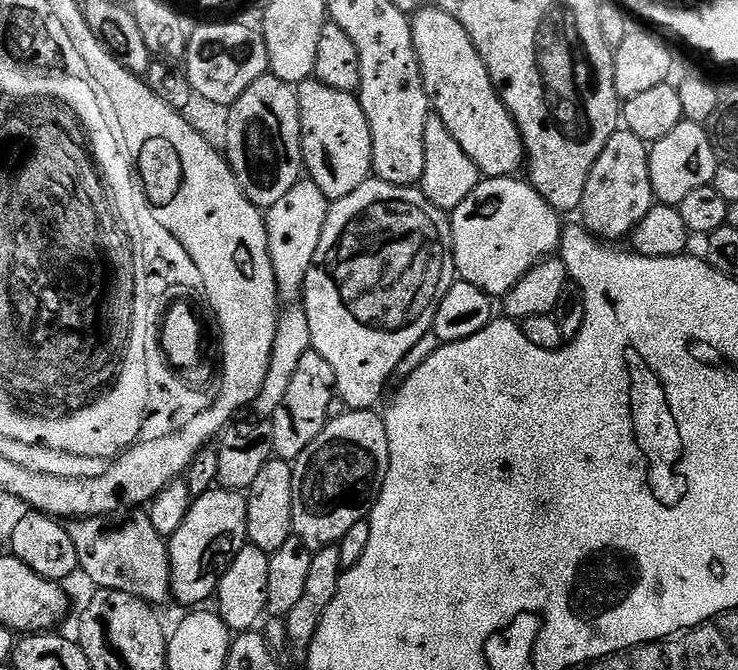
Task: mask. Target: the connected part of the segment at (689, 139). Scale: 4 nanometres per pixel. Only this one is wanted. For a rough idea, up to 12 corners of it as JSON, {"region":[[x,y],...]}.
{"region":[[684,120],[651,145],[659,203],[709,187],[718,157],[709,129]]}

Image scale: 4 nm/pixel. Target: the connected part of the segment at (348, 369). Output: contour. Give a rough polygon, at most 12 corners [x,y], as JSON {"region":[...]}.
{"region":[[370,178],[304,279],[311,351],[372,410],[456,279],[452,222]]}

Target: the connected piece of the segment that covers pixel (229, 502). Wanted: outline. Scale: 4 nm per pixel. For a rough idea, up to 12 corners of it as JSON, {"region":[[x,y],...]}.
{"region":[[195,497],[167,541],[173,601],[200,606],[248,543],[248,497]]}

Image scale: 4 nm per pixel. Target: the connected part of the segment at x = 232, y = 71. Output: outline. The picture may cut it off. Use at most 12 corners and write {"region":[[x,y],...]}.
{"region":[[239,21],[189,33],[193,93],[231,107],[267,75],[263,33]]}

